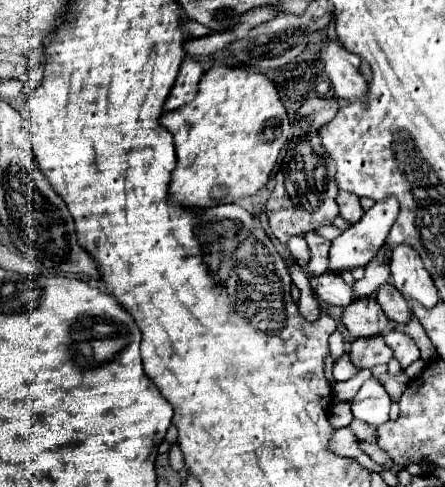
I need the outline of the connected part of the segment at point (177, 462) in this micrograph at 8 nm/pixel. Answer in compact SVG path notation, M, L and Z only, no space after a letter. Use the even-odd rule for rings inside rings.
M173 443L171 449L169 449L169 465L175 471L181 471L183 469L183 453L181 453L181 449L179 449L177 443Z

